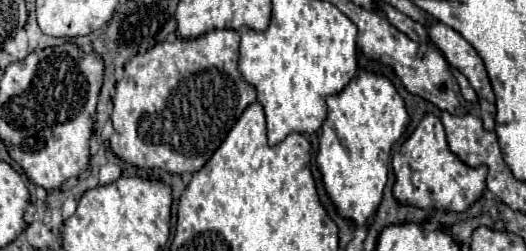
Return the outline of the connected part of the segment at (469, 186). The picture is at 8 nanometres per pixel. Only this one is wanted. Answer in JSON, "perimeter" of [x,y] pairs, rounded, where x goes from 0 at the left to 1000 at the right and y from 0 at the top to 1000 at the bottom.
{"perimeter":[[[810,458],[791,522],[768,562],[768,578],[749,610],[745,665],[753,689],[749,785],[760,817],[821,833],[829,801],[844,841],[878,849],[901,801],[909,801],[924,753],[924,665],[890,665],[863,610],[852,602],[844,506],[833,458]]]}

